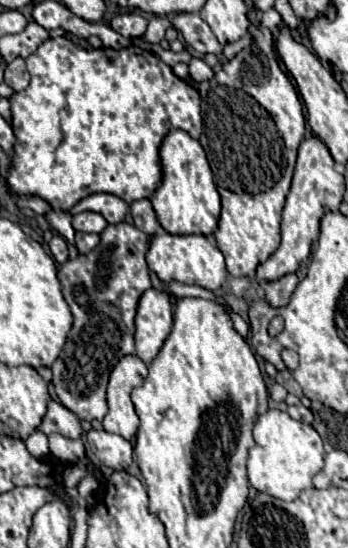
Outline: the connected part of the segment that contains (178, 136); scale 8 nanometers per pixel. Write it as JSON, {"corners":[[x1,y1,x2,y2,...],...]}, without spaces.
{"corners":[[171,131,161,145,163,183,153,193,151,203,161,227,171,235,205,235,211,237,217,231,217,217,221,209,219,193,213,183,213,173,197,139,185,131]]}

